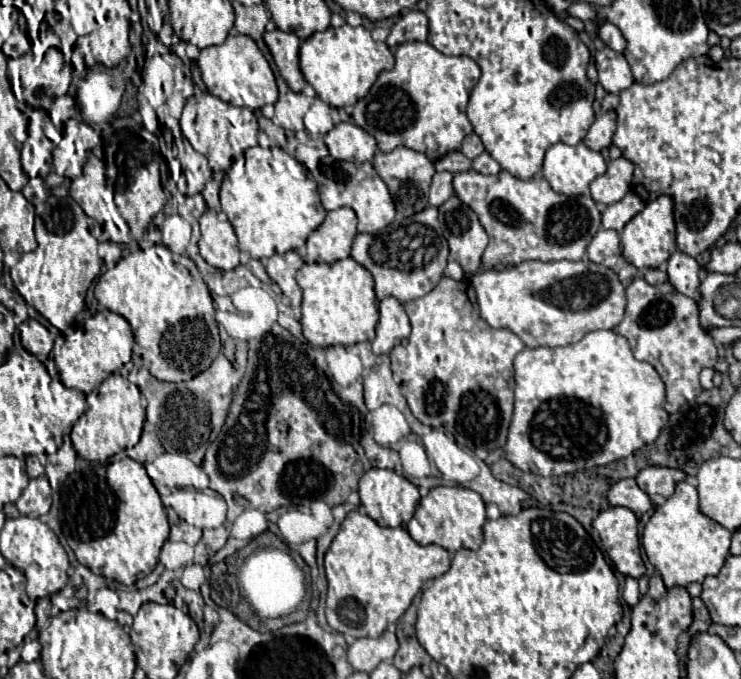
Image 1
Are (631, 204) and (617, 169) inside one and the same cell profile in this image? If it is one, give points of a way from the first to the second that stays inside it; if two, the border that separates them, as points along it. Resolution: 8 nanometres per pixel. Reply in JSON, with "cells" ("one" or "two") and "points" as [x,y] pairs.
{"cells":"two","points":[[601,208],[620,202],[631,191]]}

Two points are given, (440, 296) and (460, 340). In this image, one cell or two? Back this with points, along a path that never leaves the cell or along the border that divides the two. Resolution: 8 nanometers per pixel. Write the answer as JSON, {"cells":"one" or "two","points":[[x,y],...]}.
{"cells":"one","points":[[450,317]]}

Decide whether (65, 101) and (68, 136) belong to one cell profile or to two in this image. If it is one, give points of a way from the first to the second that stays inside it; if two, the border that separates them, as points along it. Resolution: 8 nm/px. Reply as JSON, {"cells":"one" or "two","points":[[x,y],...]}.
{"cells":"two","points":[[52,120],[54,126],[56,126],[56,130],[62,130],[62,128],[64,128],[64,123],[67,120],[75,117]]}

